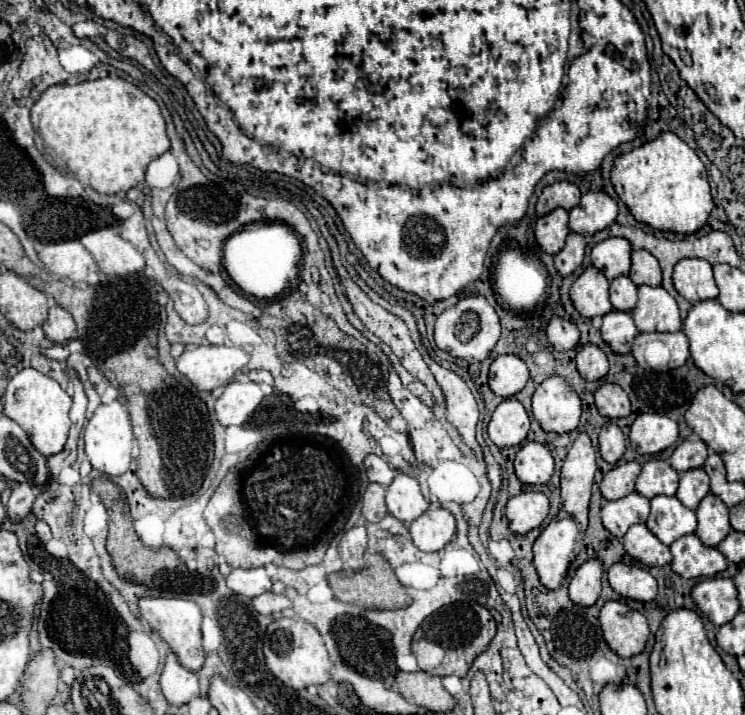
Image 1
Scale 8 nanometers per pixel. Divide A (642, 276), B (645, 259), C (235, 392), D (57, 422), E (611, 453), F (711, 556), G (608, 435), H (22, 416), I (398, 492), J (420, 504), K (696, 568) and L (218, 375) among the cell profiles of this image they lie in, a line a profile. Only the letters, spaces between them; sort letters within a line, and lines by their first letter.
A B
C
D H
E G
F K
I J
L

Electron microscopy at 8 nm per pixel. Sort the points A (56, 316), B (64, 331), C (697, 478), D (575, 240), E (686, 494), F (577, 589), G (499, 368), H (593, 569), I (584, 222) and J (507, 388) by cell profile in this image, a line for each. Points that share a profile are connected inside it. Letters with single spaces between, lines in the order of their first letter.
A B
C E
D
F H
G J
I

